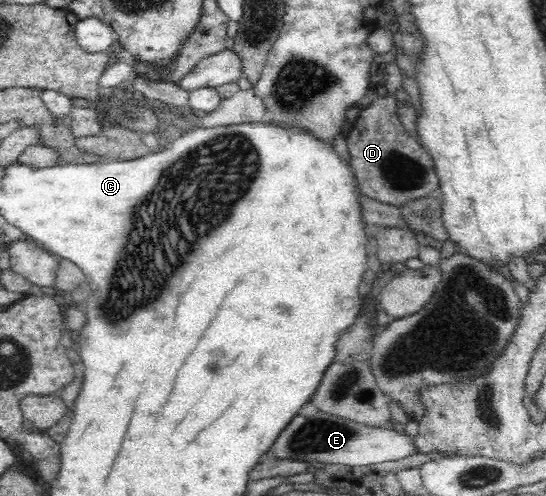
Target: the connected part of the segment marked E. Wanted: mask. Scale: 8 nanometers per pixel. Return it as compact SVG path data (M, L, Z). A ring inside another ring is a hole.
M322 411L313 417L304 417L304 414L299 413L278 435L271 450L278 458L306 460L316 465L341 463L351 467L370 466L375 463L398 461L419 453L416 444L418 431L419 424L412 419L404 425L404 431L396 431L392 424L371 427L359 421L335 417Z

